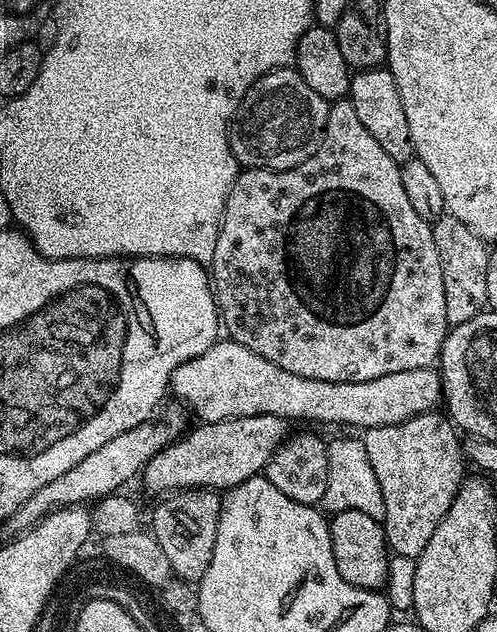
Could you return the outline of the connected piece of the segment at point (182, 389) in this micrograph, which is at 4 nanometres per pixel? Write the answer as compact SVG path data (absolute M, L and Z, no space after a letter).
M228 338L218 339L217 343L203 350L199 358L191 358L178 366L173 372L171 392L198 416L198 421L207 424L271 414L282 416L287 422L314 420L317 424L350 424L360 430L391 426L424 412L432 412L443 400L441 374L436 367L399 370L395 374L383 374L383 378L371 378L371 382L319 382L319 378L299 378L299 374L291 374L291 370L283 370L283 366L275 366L275 362L267 362L267 358L259 358L255 350L247 350L247 346Z

